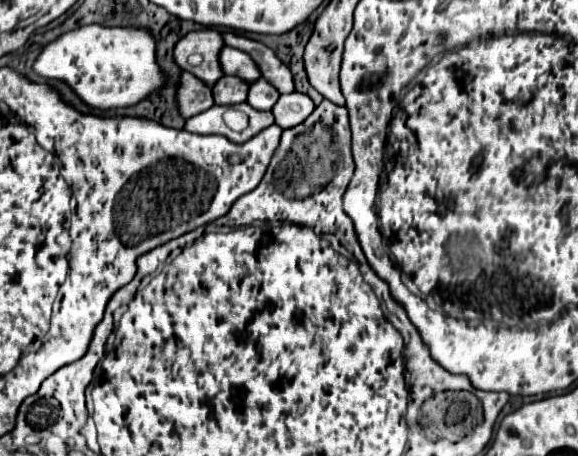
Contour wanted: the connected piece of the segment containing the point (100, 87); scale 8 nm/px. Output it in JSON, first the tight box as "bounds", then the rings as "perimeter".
{"bounds":[32,24,166,108],"perimeter":[[[88,24],[66,32],[44,46],[32,70],[42,78],[66,82],[90,108],[128,108],[136,106],[152,92],[160,92],[166,84],[166,76],[156,62],[154,46],[156,44],[150,30],[136,30],[132,26]]]}

